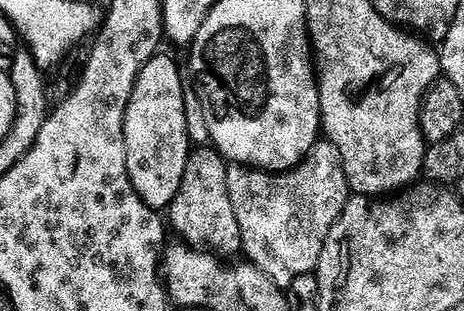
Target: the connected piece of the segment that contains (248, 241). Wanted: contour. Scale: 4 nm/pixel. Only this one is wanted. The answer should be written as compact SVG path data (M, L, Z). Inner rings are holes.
M317 140L307 157L287 173L269 173L257 171L246 165L229 164L226 187L230 191L230 204L234 206L234 216L238 219L242 253L243 256L248 256L245 258L251 264L281 287L291 285L296 277L307 273L315 274L328 232L342 215L344 205L350 196L344 167L332 141Z

